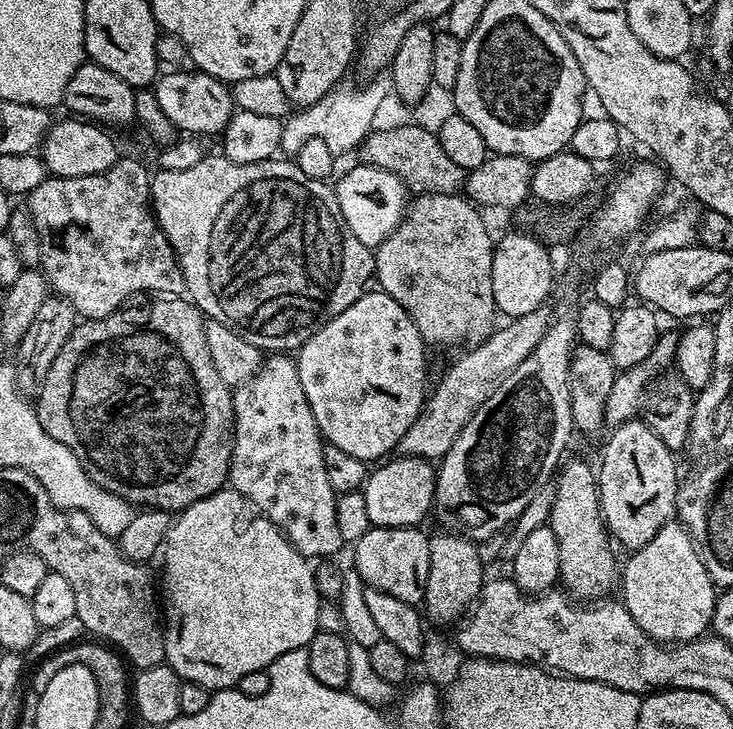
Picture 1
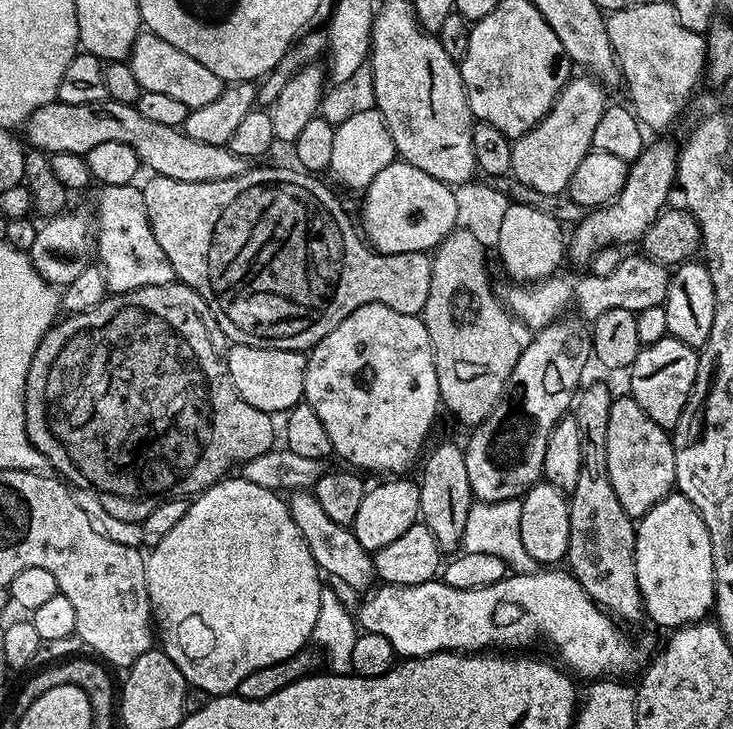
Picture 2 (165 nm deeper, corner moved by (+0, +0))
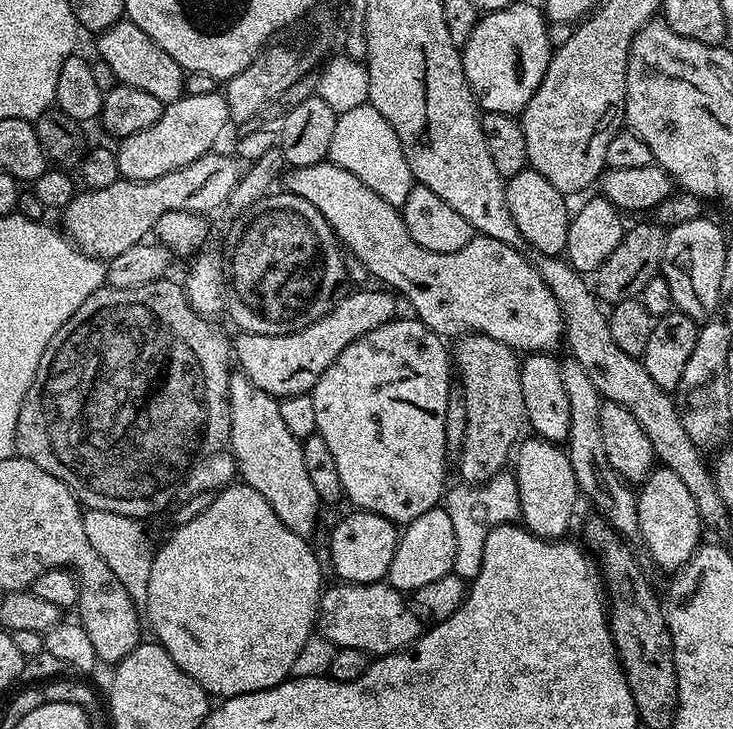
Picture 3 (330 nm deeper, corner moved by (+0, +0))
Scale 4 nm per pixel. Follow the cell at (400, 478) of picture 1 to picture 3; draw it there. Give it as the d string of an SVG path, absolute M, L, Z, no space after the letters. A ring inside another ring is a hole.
M356 510L351 514L353 516L342 517L332 528L332 537L328 540L328 552L332 555L332 568L345 584L379 584L387 577L390 562L394 562L394 550L398 539L397 525L373 512Z

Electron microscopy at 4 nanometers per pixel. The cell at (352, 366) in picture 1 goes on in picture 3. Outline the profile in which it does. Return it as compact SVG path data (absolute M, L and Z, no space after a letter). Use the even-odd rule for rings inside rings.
M397 318L350 342L312 387L316 431L326 446L330 446L330 454L334 454L338 478L342 478L347 503L352 503L353 509L373 512L403 526L441 503L450 459L446 442L446 398L448 379L454 376L450 348L444 344L447 343L421 320Z

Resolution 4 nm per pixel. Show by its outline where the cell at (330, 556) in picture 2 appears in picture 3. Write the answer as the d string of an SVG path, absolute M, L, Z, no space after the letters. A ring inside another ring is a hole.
M236 370L228 377L228 405L232 415L228 438L239 479L258 490L258 494L270 502L270 510L282 518L282 526L294 530L294 534L312 538L320 520L322 501L306 475L306 462L302 459L303 443L296 440L282 422L280 400L258 390L258 386L254 386L254 382L250 382L243 372Z

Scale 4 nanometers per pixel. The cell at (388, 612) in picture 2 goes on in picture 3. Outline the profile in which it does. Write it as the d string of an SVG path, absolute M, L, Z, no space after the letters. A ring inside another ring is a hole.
M387 582L379 584L337 583L337 588L325 587L320 593L318 632L337 649L352 647L379 658L390 652L407 649L420 637L420 620L404 605L405 593Z

